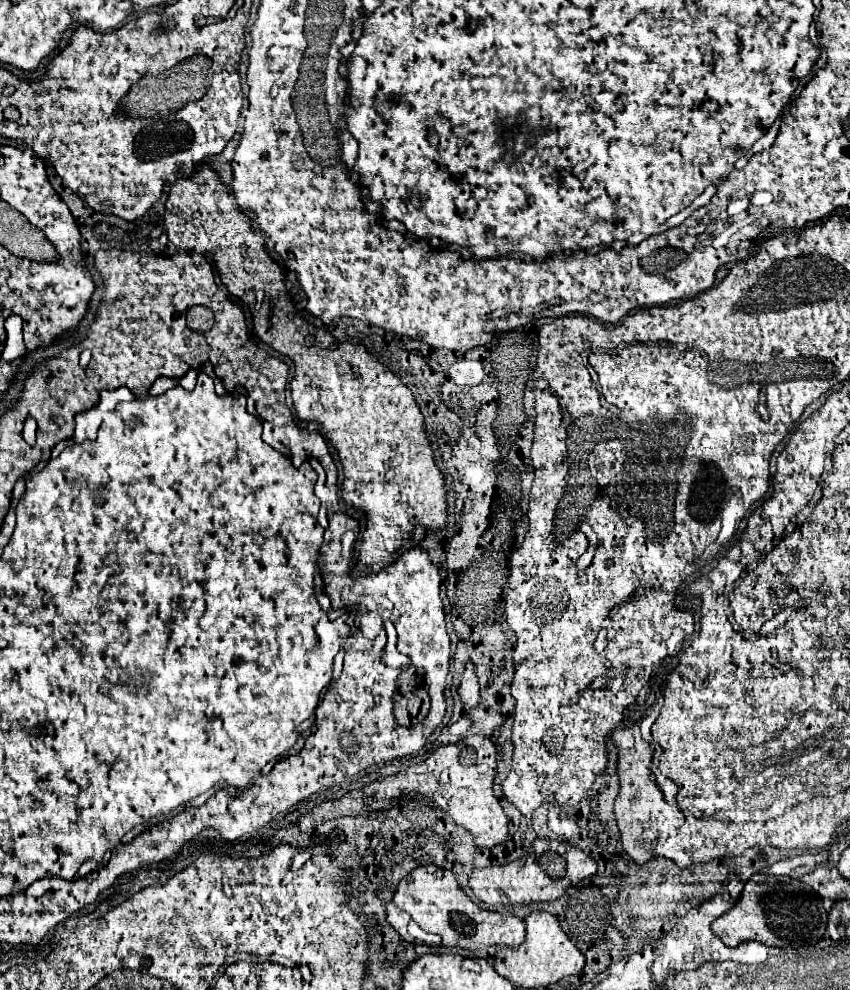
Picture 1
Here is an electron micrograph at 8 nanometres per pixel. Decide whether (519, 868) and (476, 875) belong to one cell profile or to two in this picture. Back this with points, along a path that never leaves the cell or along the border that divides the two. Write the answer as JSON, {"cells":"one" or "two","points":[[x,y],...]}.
{"cells":"one","points":[[506,877]]}

